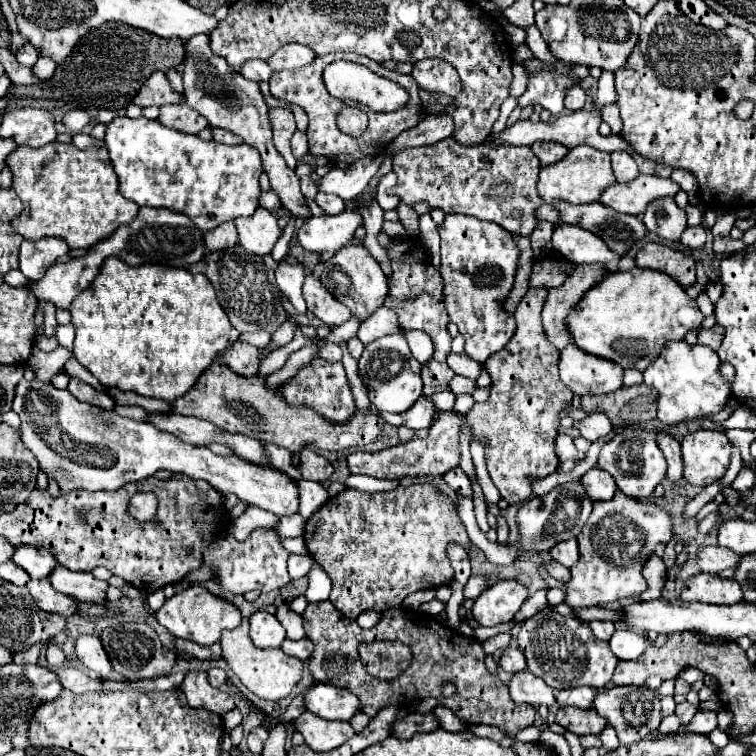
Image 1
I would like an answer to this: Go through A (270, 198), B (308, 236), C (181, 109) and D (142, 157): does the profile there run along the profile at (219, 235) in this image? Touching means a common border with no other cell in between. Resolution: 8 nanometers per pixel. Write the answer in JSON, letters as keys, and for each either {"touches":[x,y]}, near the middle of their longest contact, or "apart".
{"A":"apart","B":"apart","C":"apart","D":{"touches":[219,224]}}

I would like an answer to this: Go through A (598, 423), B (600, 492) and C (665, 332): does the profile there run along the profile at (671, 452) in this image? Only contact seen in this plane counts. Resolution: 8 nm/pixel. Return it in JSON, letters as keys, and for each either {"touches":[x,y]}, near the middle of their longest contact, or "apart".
{"A":"apart","B":"apart","C":"apart"}

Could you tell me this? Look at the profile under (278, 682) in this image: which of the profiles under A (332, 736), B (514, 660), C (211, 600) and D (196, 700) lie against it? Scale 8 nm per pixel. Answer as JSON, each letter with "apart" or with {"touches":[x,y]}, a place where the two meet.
{"A":"apart","B":"apart","C":{"touches":[230,628]},"D":"apart"}

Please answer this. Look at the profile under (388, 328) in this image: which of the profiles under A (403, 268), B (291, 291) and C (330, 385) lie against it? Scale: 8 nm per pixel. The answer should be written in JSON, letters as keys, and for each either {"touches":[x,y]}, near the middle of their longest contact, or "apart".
{"A":{"touches":[396,315]},"B":"apart","C":"apart"}

